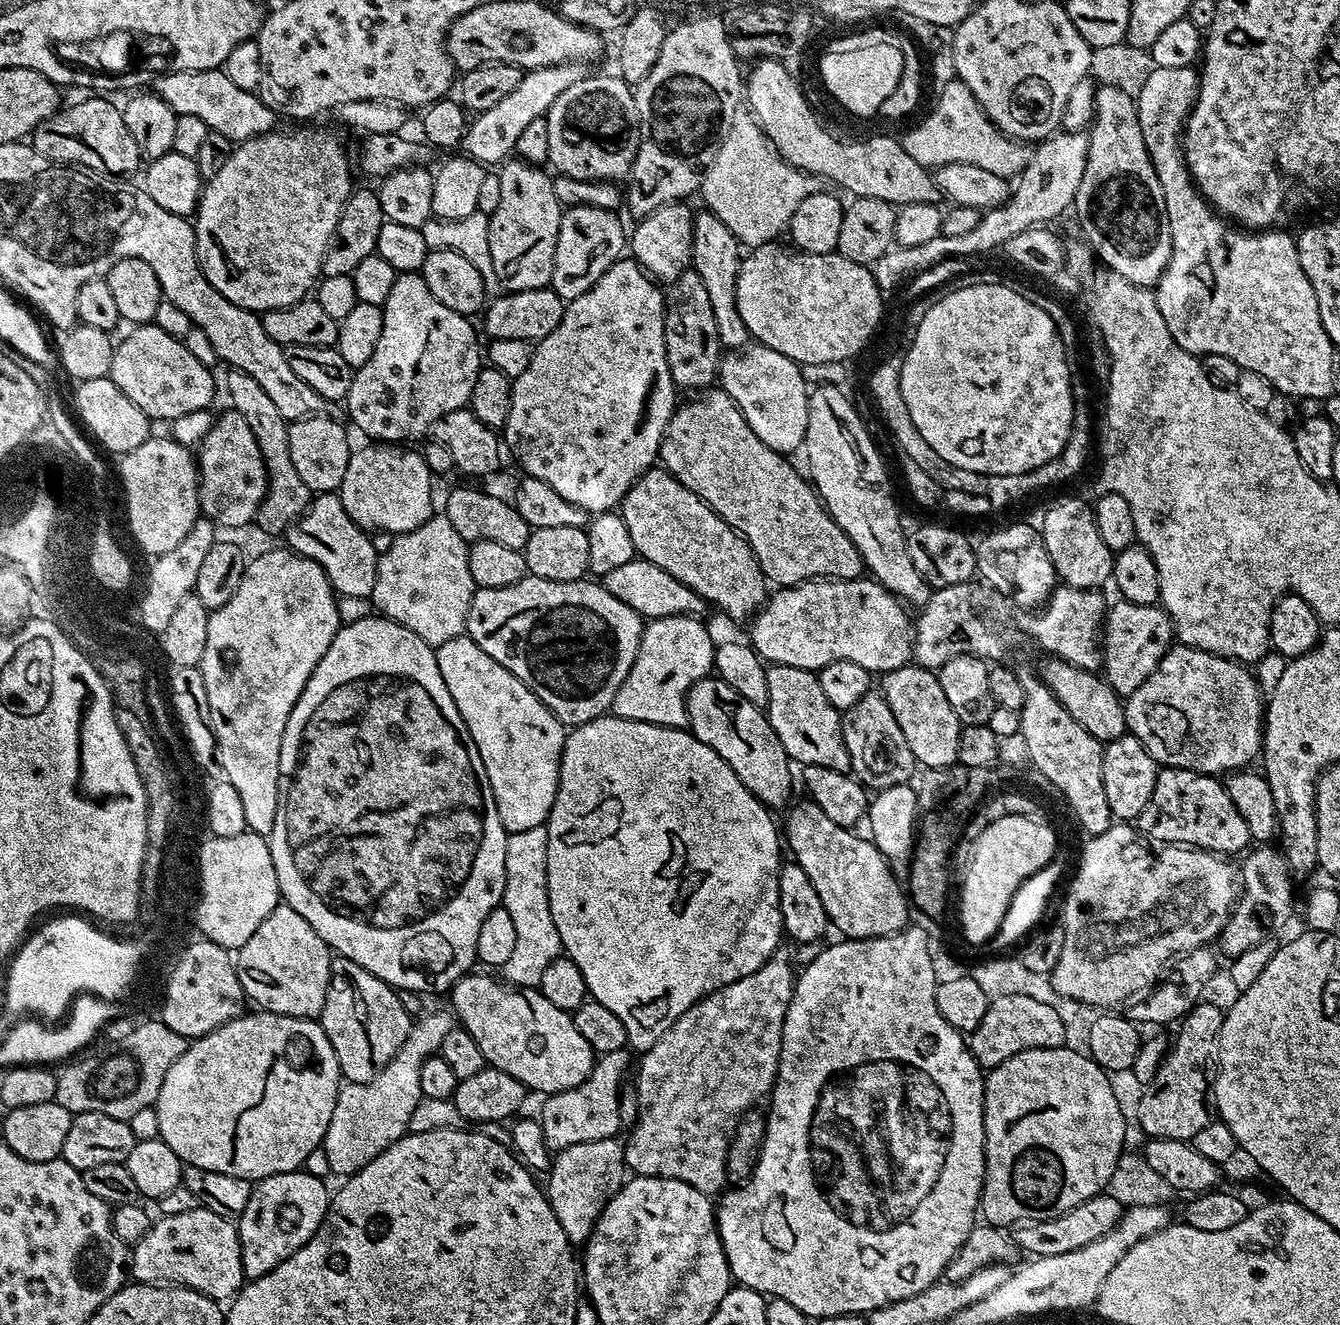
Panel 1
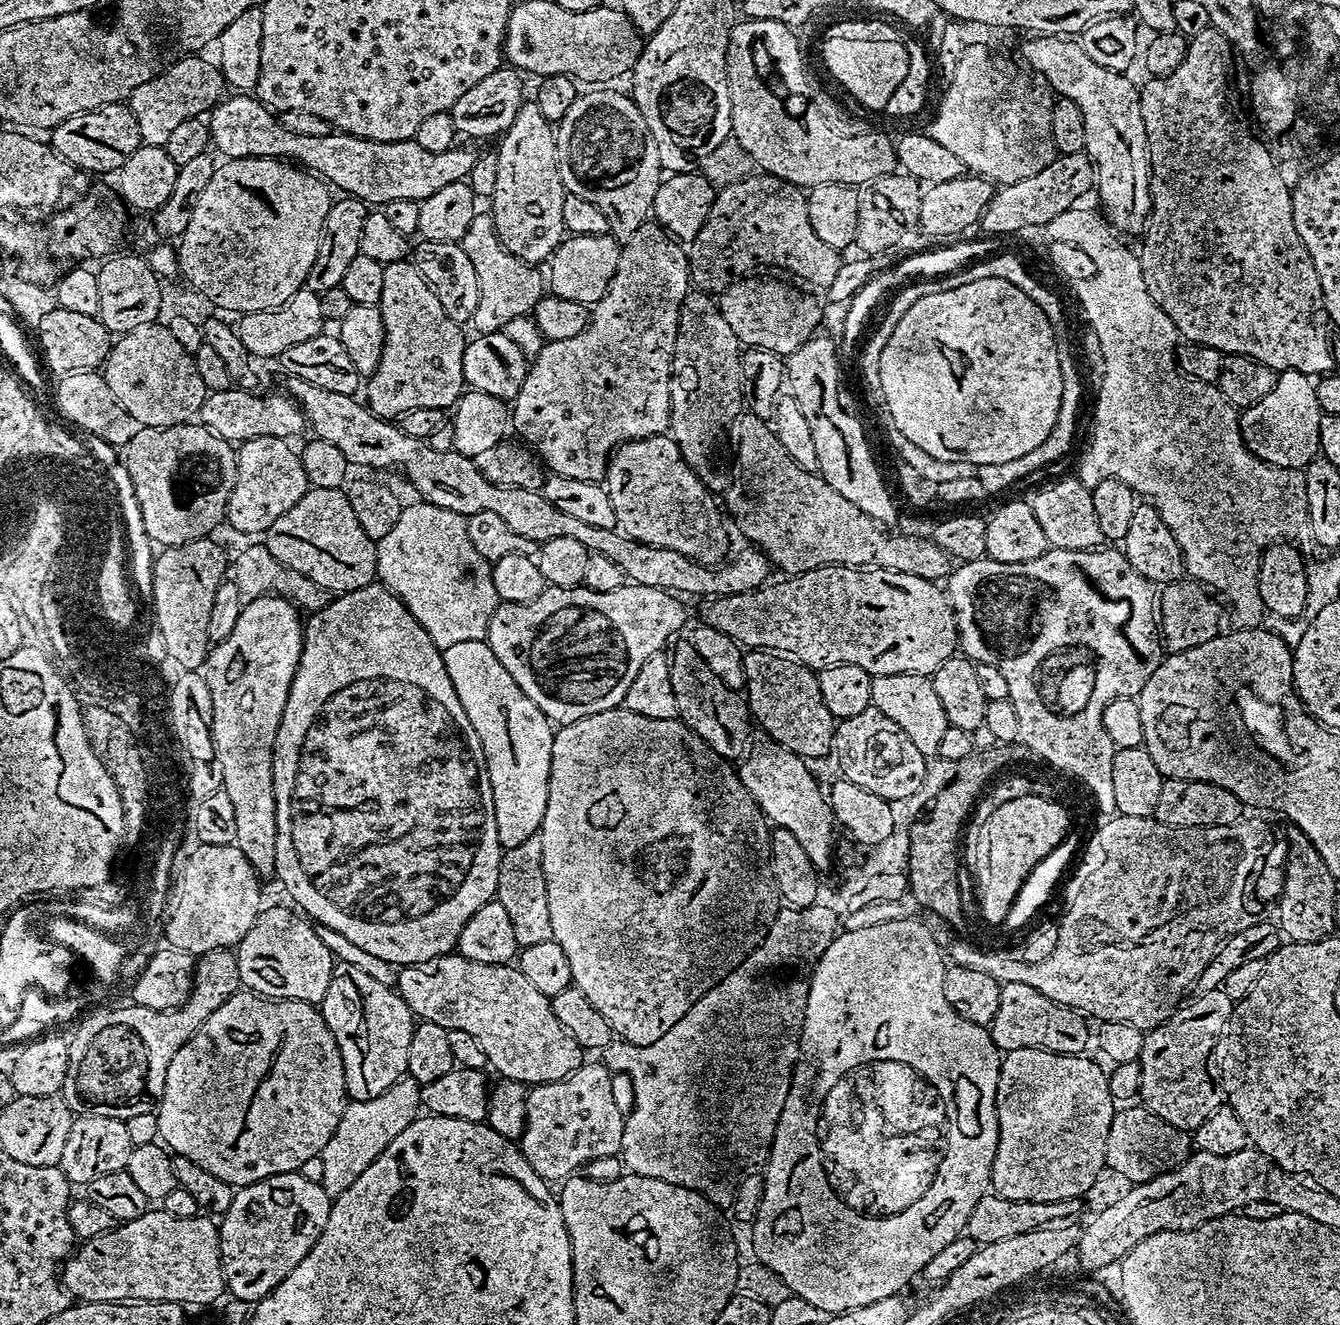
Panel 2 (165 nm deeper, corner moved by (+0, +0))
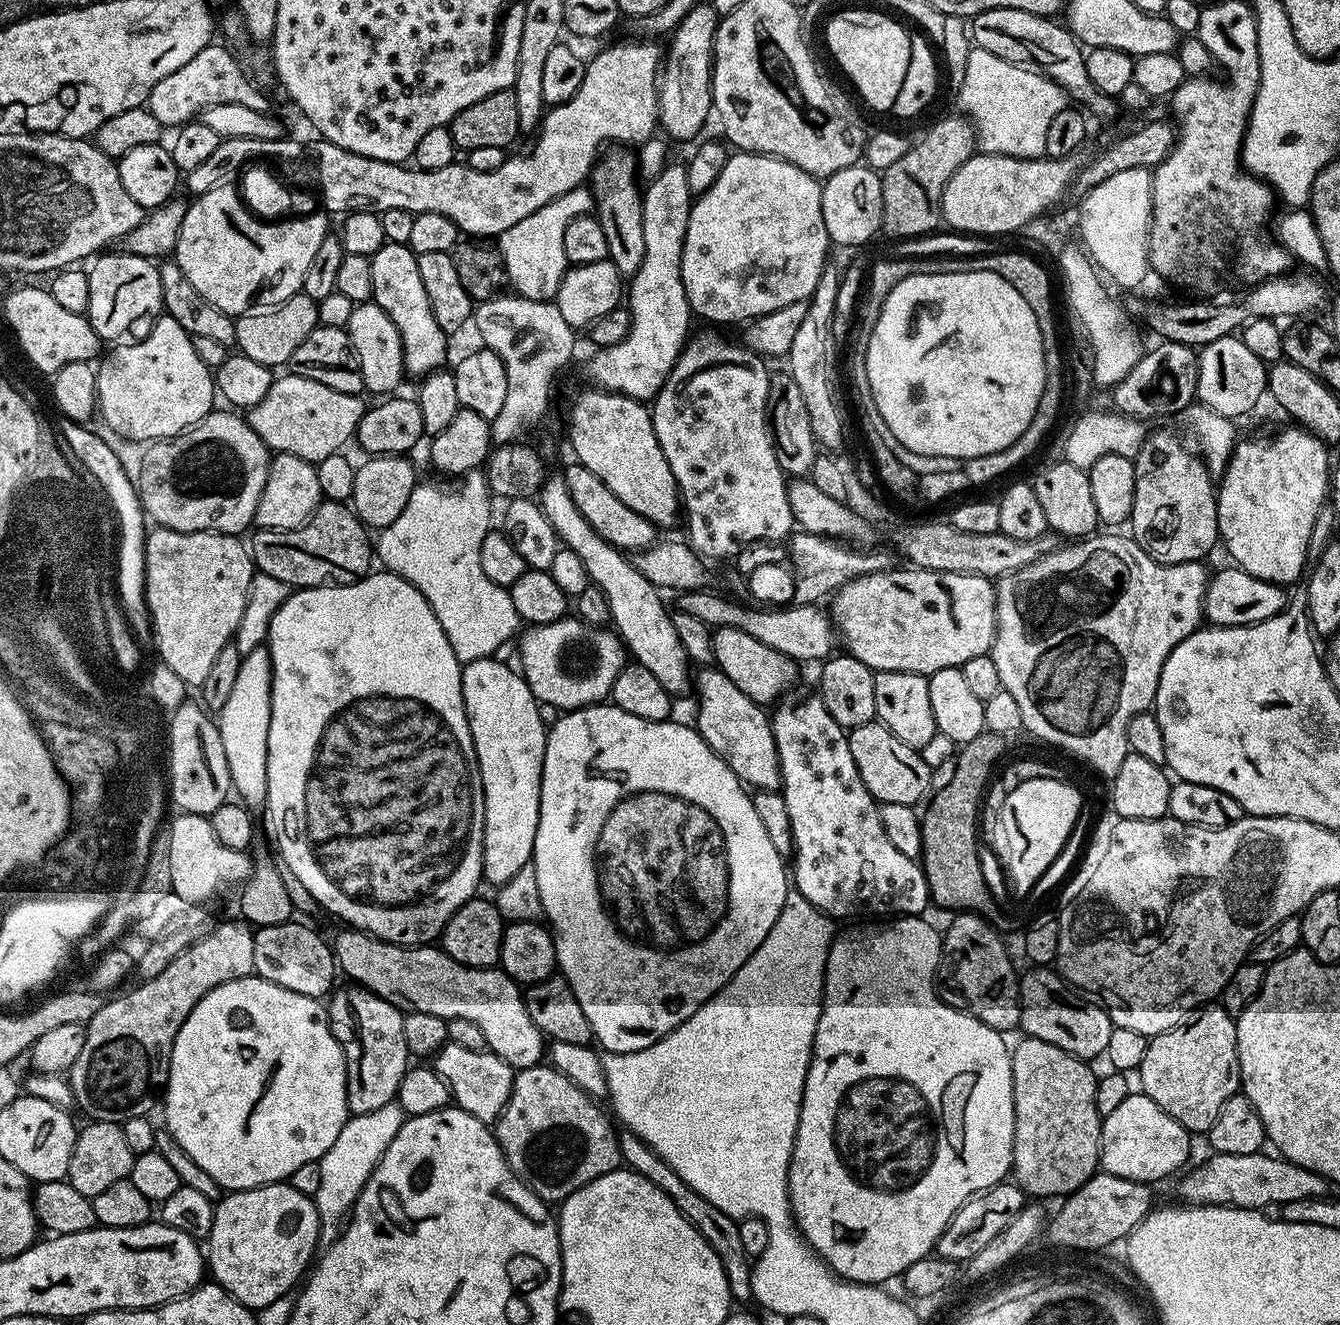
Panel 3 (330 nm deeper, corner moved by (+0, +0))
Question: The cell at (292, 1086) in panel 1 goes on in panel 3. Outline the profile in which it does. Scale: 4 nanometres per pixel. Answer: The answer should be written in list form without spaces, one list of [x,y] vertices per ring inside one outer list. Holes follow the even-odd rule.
[[[255,974],[238,978],[234,982],[226,982],[210,990],[210,994],[203,996],[194,1006],[194,1010],[190,1010],[186,1022],[182,1022],[174,1038],[168,1083],[162,1096],[164,1120],[168,1123],[165,1124],[166,1131],[176,1139],[178,1146],[182,1146],[182,1150],[186,1150],[186,1154],[190,1154],[190,1158],[194,1158],[194,1162],[198,1162],[198,1166],[202,1166],[202,1170],[206,1170],[206,1174],[210,1174],[210,1178],[214,1178],[214,1182],[220,1184],[221,1189],[242,1192],[246,1188],[278,1184],[287,1181],[294,1174],[294,1170],[298,1170],[298,1166],[319,1162],[326,1150],[334,1146],[334,1138],[342,1134],[342,1126],[350,1115],[346,1098],[347,1081],[344,1051],[330,1030],[325,1005],[317,997],[286,990],[286,986],[278,986]]]

